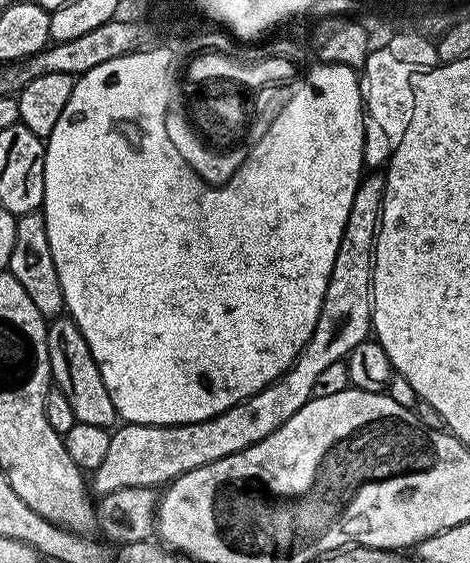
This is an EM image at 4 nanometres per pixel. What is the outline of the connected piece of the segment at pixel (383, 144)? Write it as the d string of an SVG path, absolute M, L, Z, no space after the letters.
M383 43L377 44L375 48L369 52L368 58L366 59L366 63L364 64L364 68L362 70L362 92L364 94L364 103L366 106L366 117L367 117L367 125L364 131L364 164L367 166L369 170L376 171L376 169L381 165L381 167L387 166L389 162L392 160L392 156L394 155L394 151L398 151L398 143L402 143L402 135L406 135L406 127L410 127L410 119L412 118L412 114L410 112L409 106L413 104L413 78L418 73L424 72L424 68L418 65L418 63L408 63L408 61L404 61L404 59L398 59L390 49L386 48Z

